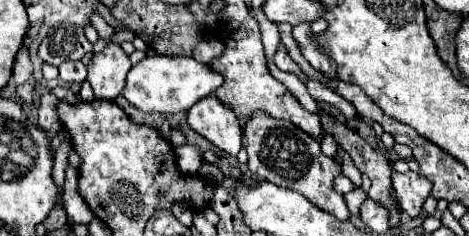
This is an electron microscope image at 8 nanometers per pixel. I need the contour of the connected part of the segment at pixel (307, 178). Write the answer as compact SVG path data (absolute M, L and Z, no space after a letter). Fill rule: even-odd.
M253 115L253 119L245 123L243 147L249 153L247 167L259 181L271 181L279 187L293 189L305 195L319 209L335 215L337 219L349 219L343 195L333 189L333 179L341 173L341 163L333 157L323 155L317 139L305 135L303 131L293 127L293 123L285 123L283 119L273 119L269 115Z

